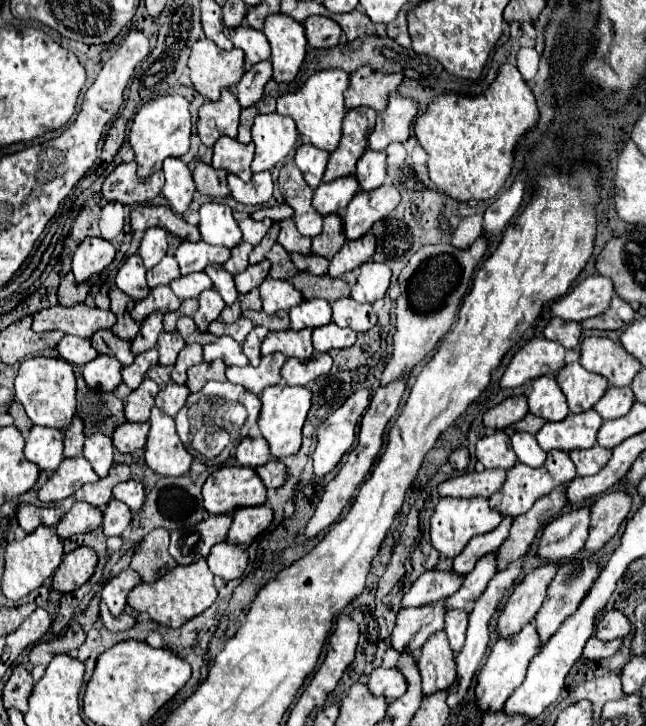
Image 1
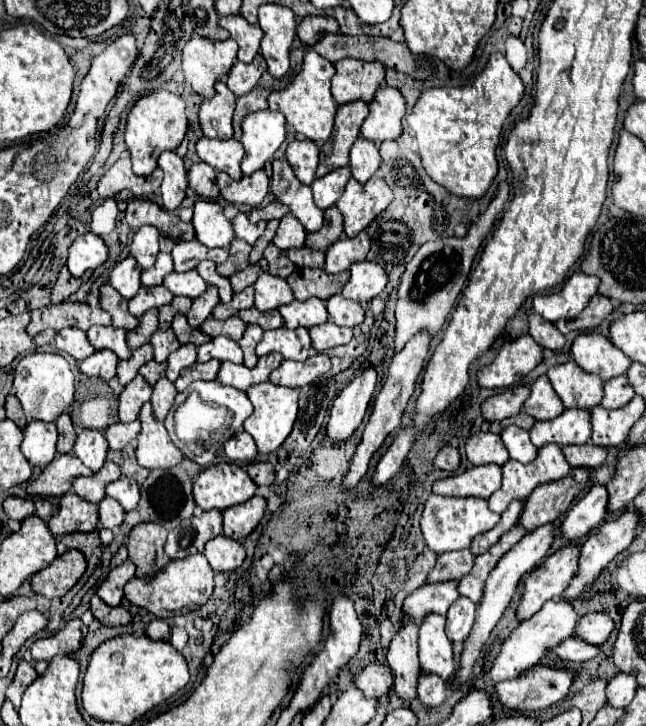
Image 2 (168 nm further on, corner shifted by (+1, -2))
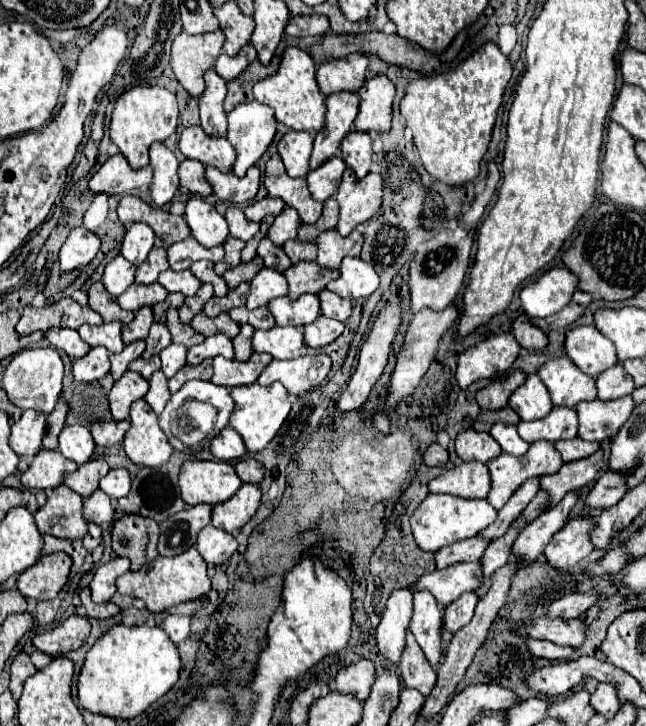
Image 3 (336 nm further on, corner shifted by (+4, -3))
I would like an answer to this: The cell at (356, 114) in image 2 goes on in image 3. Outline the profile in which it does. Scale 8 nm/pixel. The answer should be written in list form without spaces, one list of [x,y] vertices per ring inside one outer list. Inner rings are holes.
[[[343,91],[327,97],[327,123],[315,137],[311,153],[311,169],[317,169],[331,157],[339,155],[339,143],[351,131],[357,113],[359,113],[357,93]]]

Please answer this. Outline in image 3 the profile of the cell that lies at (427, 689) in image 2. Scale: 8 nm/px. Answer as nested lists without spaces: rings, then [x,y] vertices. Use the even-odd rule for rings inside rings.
[[[407,633],[407,647],[399,663],[399,673],[405,681],[405,687],[417,689],[423,695],[431,693],[437,679],[435,669],[427,663],[421,647],[415,643],[415,637],[411,633]]]

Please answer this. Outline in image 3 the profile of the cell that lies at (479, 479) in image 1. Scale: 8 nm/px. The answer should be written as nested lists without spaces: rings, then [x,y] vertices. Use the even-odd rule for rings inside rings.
[[[461,463],[429,481],[431,493],[449,493],[465,499],[485,499],[491,491],[491,473],[485,463]]]

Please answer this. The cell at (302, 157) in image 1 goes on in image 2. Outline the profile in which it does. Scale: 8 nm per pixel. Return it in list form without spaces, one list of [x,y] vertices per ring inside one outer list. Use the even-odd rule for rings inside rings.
[[[294,140],[286,148],[286,160],[290,162],[296,178],[300,178],[304,184],[312,184],[316,178],[318,150],[318,144],[312,140]]]

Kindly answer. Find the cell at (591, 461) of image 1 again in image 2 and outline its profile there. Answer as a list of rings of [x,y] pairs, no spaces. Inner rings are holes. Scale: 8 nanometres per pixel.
[[[570,444],[562,448],[566,460],[570,466],[578,468],[578,466],[590,466],[590,468],[598,468],[604,460],[606,460],[606,448],[604,446],[594,446],[594,444]]]

